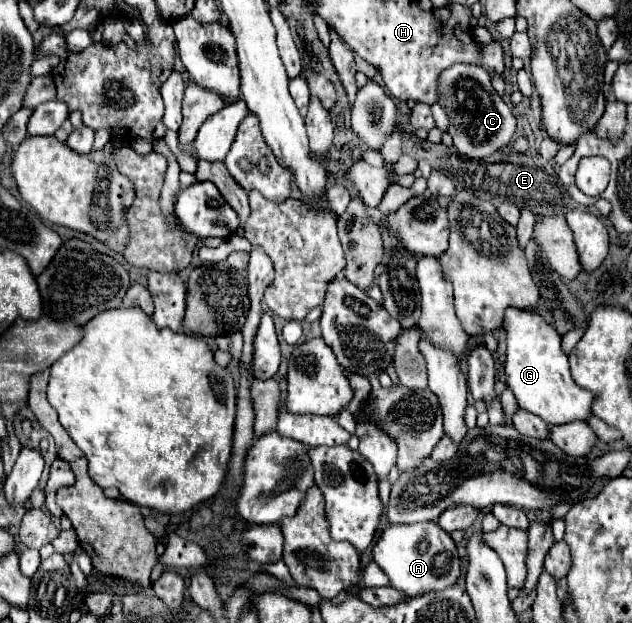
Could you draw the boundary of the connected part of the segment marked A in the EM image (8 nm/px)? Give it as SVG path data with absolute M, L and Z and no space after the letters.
M437 522L387 526L373 546L373 558L389 576L391 586L403 590L411 598L453 586L461 576L457 544L453 542L449 532L439 528Z

